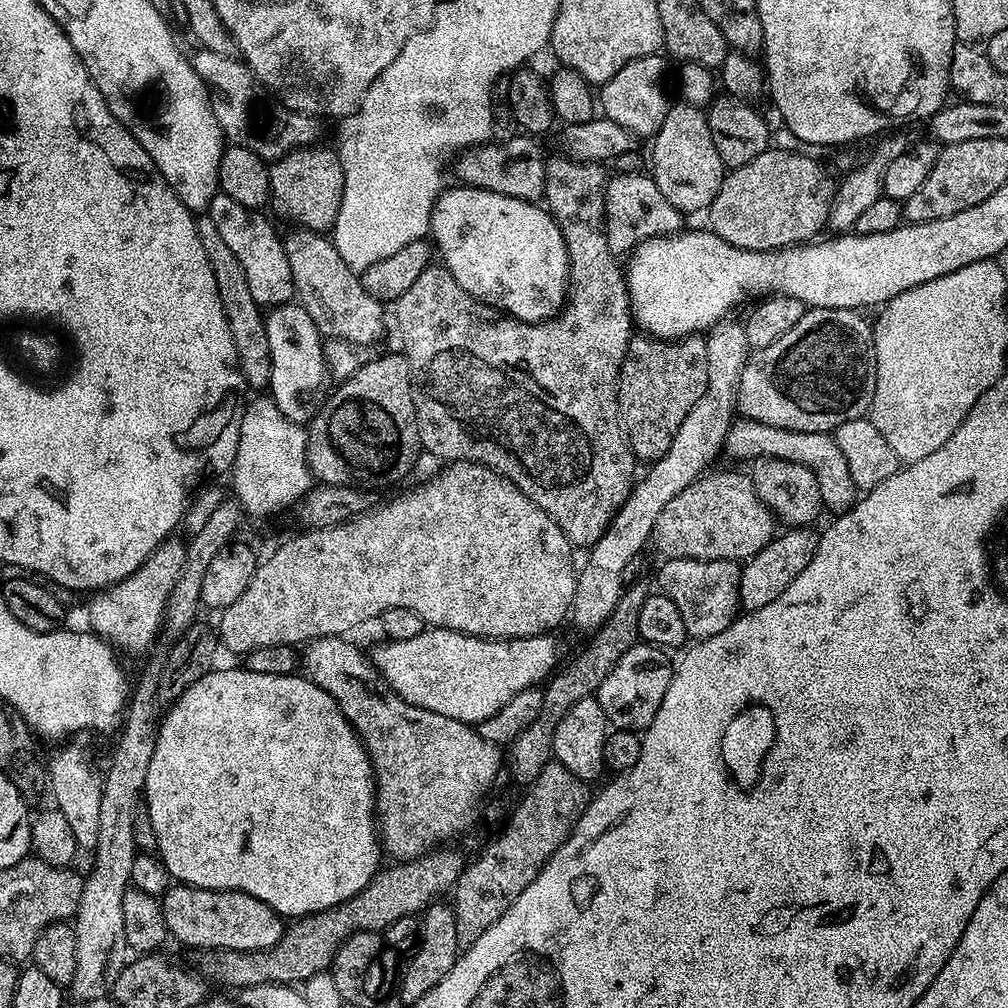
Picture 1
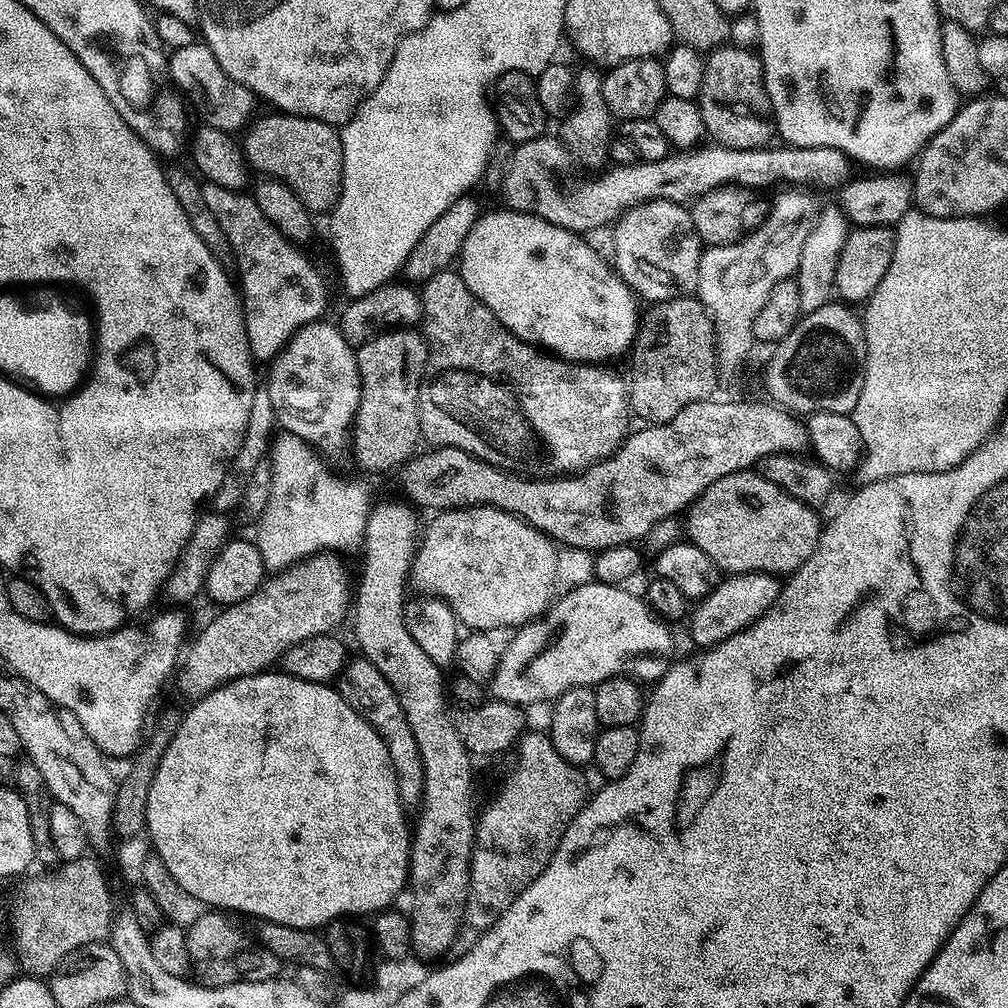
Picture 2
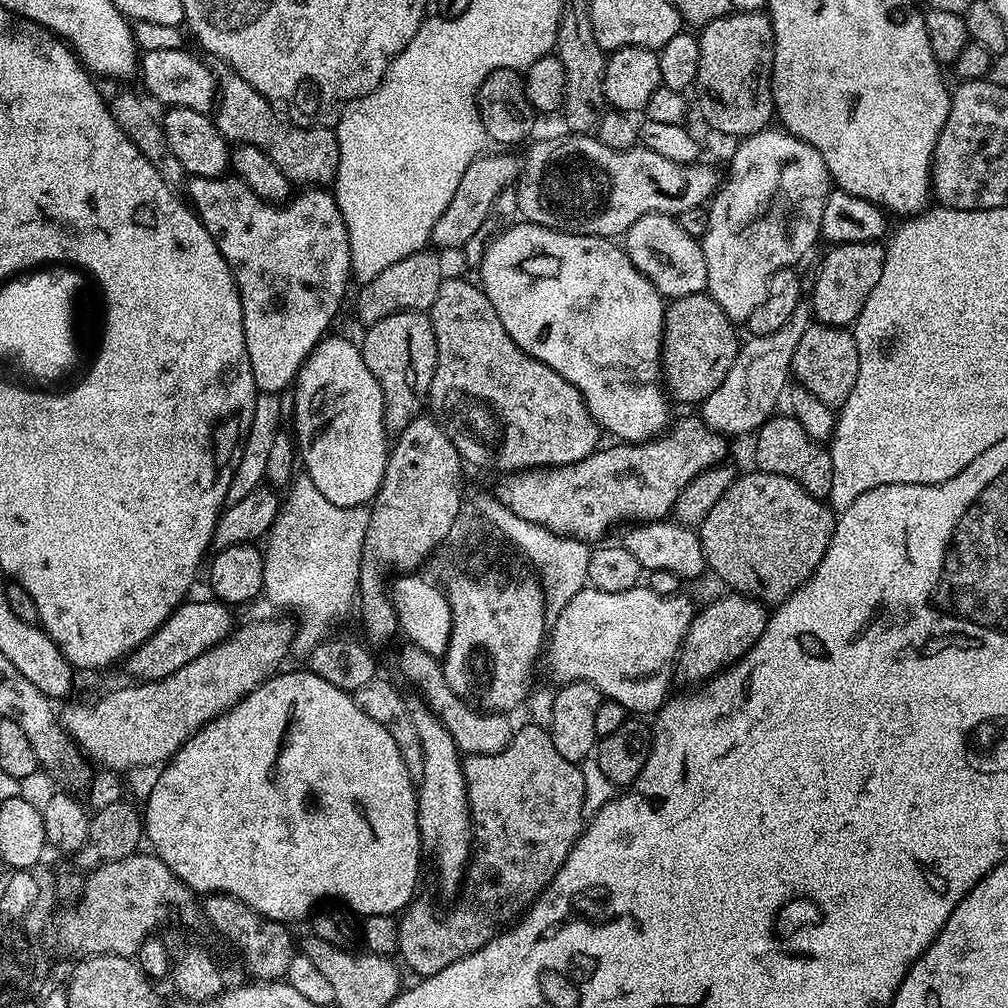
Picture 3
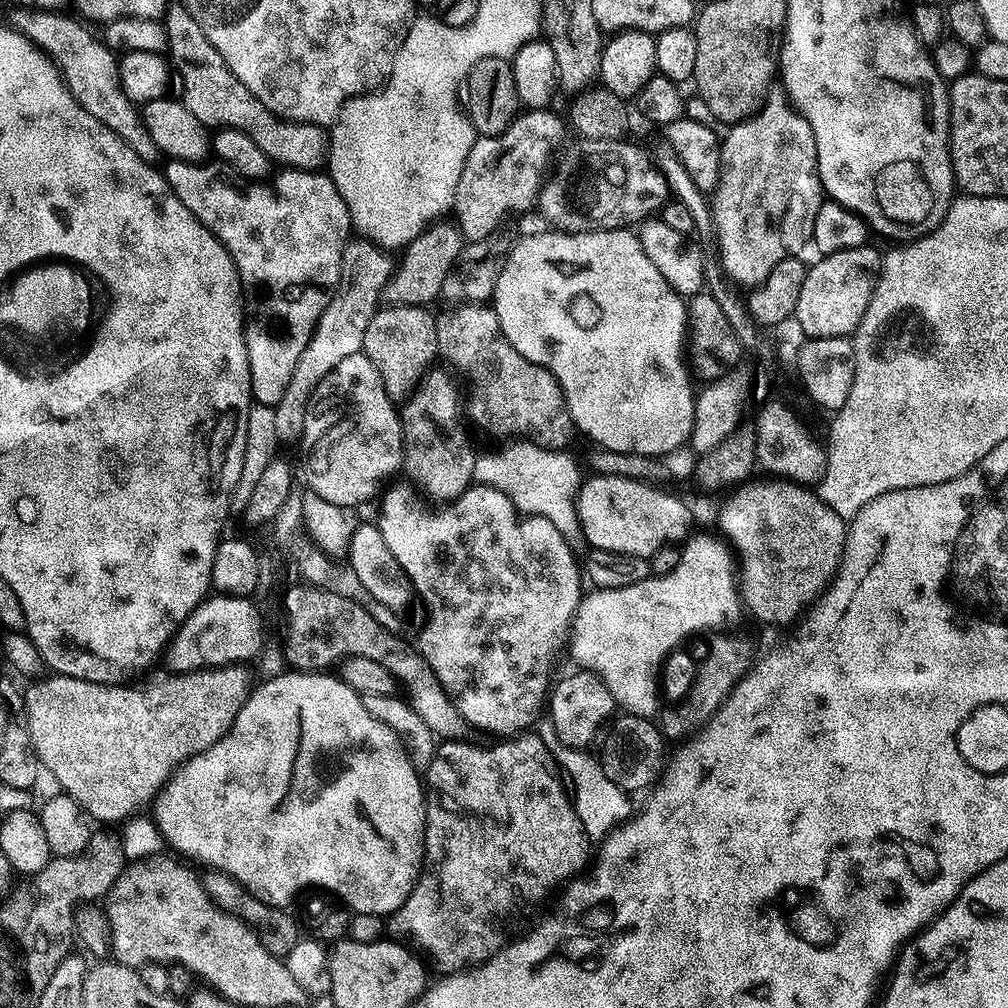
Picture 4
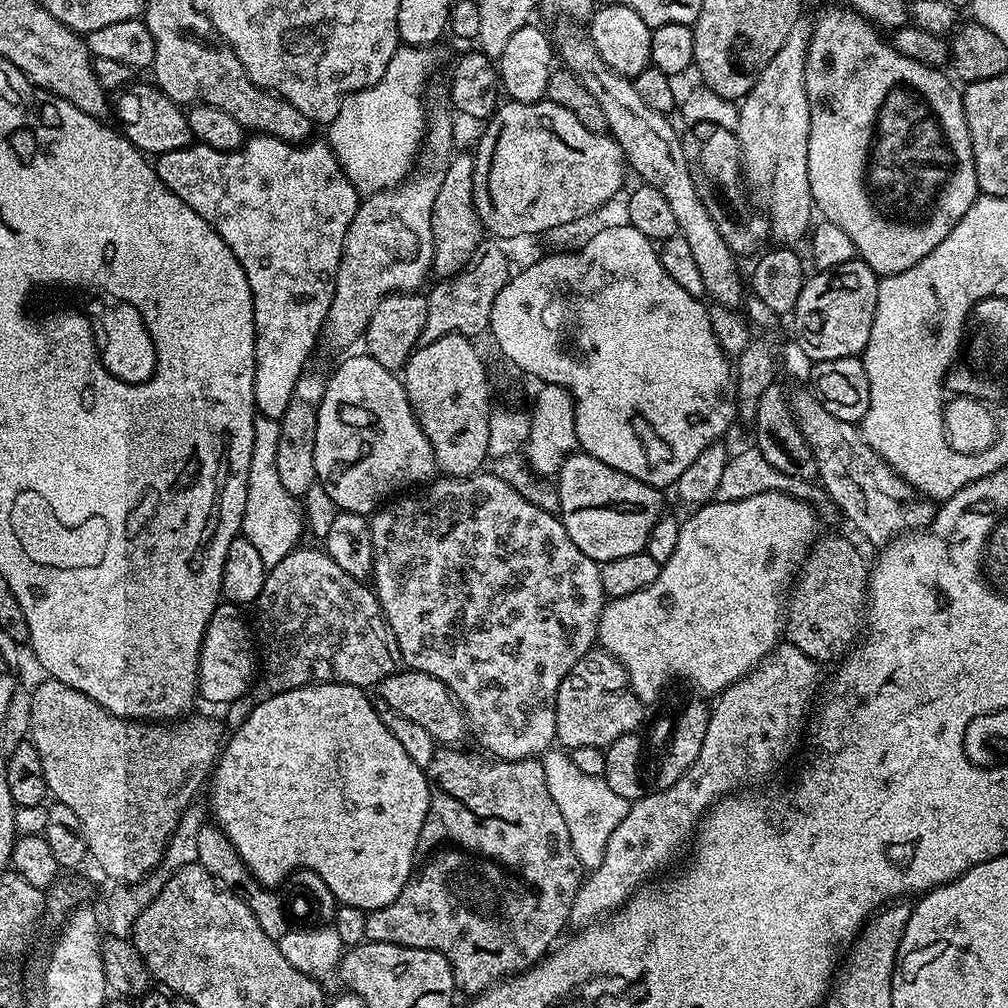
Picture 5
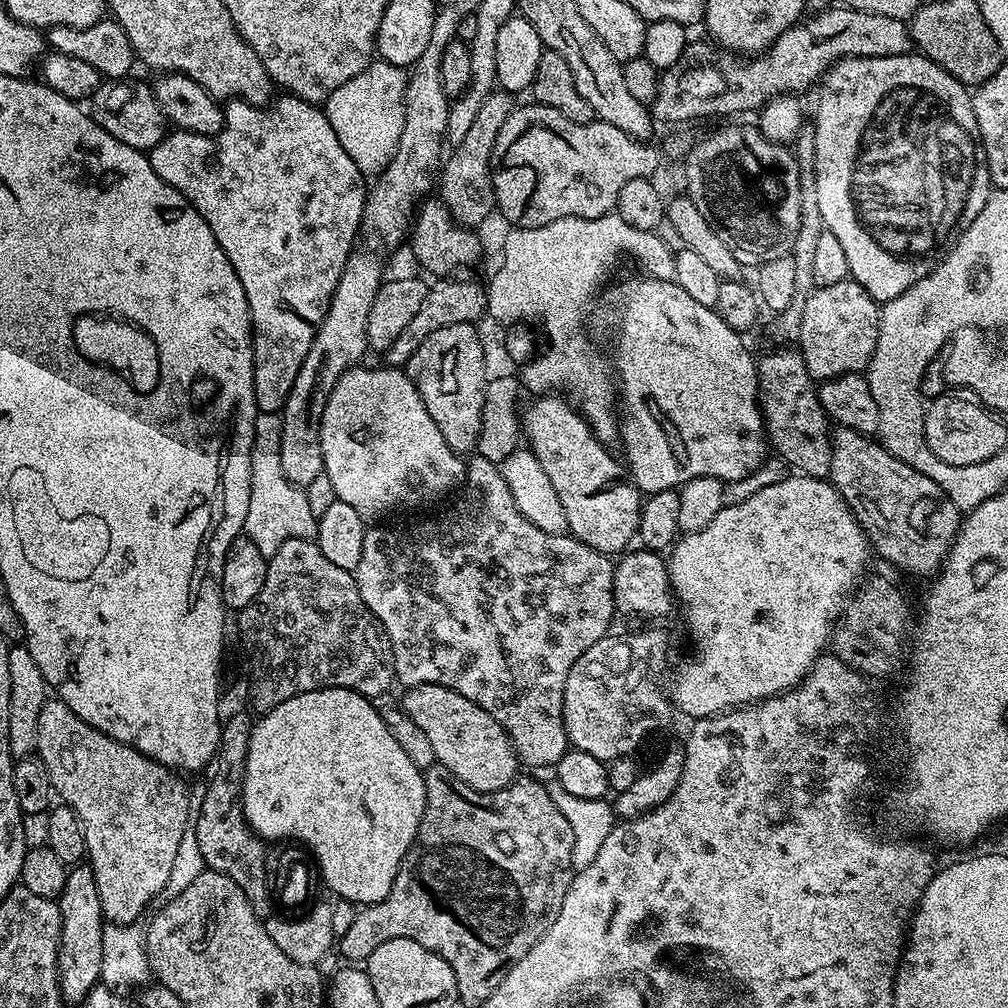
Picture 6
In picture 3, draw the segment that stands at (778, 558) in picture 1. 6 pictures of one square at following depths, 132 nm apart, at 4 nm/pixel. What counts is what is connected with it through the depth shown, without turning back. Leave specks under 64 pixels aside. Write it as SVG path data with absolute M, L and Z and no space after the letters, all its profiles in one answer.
M727 594L712 600L704 609L697 611L692 617L688 633L684 635L683 645L678 653L678 668L696 682L707 682L719 672L731 669L756 647L758 638L770 623L770 612L759 600L750 596Z

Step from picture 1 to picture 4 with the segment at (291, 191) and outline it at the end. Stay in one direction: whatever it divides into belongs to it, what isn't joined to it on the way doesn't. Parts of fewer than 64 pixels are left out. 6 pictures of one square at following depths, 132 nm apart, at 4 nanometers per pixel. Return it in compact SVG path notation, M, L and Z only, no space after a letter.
M169 3L162 23L168 35L171 67L174 72L176 67L176 72L180 75L179 99L186 106L186 110L190 110L194 118L198 118L198 122L212 130L242 130L242 134L248 135L269 160L284 168L301 168L304 172L315 172L327 165L329 133L321 125L284 120L266 110L266 106L262 106L262 102L258 102L258 98L254 98L254 94L250 94L250 90L246 90L246 86L242 86L242 82L234 78L222 54L214 50L210 38L202 34L202 26L194 22L190 10L186 10L183 3Z

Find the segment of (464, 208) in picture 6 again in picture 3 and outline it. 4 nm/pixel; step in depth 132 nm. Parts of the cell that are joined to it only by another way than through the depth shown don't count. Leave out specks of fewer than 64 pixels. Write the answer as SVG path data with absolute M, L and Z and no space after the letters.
M432 250L415 252L410 254L410 258L402 258L402 262L394 262L394 266L386 266L382 274L367 281L356 298L356 316L361 320L361 325L373 324L390 314L405 310L427 313L434 298L438 298L438 286L442 279L440 260L435 254Z

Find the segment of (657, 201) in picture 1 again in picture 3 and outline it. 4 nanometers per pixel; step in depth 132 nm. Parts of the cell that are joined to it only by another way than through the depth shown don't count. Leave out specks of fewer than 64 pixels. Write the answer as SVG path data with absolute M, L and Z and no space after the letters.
M651 212L634 226L630 226L622 237L622 247L628 253L630 262L646 277L665 298L689 296L704 292L708 287L706 258L701 241L682 230L679 219Z

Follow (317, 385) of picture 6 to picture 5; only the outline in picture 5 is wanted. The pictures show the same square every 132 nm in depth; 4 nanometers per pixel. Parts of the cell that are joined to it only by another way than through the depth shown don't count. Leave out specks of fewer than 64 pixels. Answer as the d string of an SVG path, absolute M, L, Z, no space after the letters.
M305 370L294 386L290 406L286 406L286 414L279 421L278 474L282 478L282 486L286 486L286 490L290 490L290 494L297 498L303 498L312 489L312 485L317 483L314 438L318 434L318 406L326 394L327 385L325 373Z

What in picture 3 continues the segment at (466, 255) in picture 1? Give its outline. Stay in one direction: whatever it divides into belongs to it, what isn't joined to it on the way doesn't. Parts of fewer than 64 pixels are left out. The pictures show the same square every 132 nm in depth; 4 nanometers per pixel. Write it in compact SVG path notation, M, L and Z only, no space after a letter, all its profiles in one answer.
M517 222L488 245L478 265L478 271L480 271L478 283L490 298L498 318L502 318L502 326L506 326L506 334L510 334L510 338L514 338L514 342L523 352L530 354L538 362L550 366L550 370L562 374L562 378L566 378L566 382L573 384L582 394L590 414L607 435L609 432L610 435L617 436L615 438L617 441L638 444L661 435L669 427L668 404L670 405L670 397L664 387L660 366L666 300L661 296L660 291L636 269L634 262L630 262L628 253L615 239L606 236L579 236L568 232L555 232L553 228Z

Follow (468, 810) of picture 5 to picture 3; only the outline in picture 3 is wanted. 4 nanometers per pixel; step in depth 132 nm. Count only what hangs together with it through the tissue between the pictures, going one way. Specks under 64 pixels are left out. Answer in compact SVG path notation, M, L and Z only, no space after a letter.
M524 722L513 731L512 741L502 750L489 756L465 755L463 761L474 847L458 896L460 901L453 906L452 913L441 920L436 920L431 902L421 898L413 899L398 916L399 959L412 968L420 964L424 976L435 976L437 968L450 968L454 962L467 960L470 953L483 950L513 921L523 917L539 901L548 883L562 871L566 858L571 856L572 848L586 828L581 765L558 754L547 728Z

